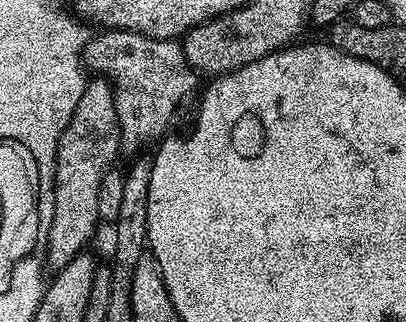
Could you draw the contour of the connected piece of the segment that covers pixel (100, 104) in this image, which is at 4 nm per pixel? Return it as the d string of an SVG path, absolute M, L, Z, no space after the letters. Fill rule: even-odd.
M102 77L88 78L81 101L77 101L77 109L73 109L73 117L69 117L69 125L65 125L57 145L53 221L47 230L46 266L64 267L94 237L95 226L101 223L97 213L101 177L112 170L111 162L118 155L121 155L121 136L115 89Z

